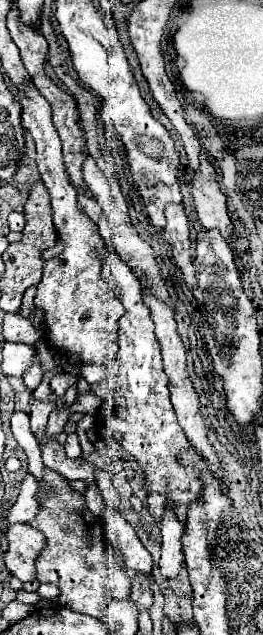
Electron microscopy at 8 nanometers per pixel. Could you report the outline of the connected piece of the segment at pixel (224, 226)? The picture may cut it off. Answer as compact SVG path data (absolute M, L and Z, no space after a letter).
M202 154L200 156L200 168L194 172L190 180L190 192L194 198L194 208L198 214L198 220L204 228L216 228L222 232L224 238L232 236L232 222L226 208L226 196L222 194L218 182L216 182L216 170L210 164L210 160Z

